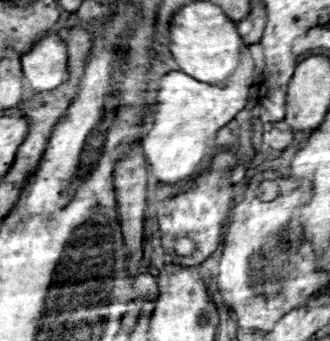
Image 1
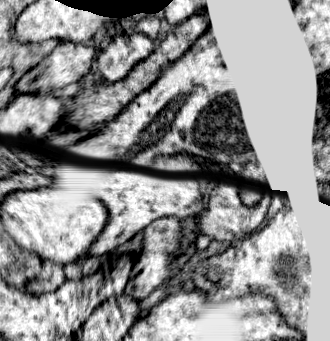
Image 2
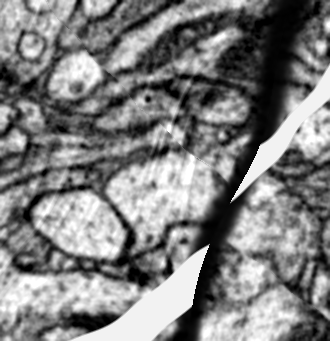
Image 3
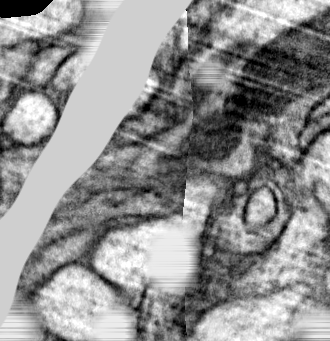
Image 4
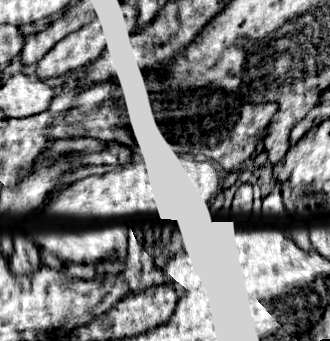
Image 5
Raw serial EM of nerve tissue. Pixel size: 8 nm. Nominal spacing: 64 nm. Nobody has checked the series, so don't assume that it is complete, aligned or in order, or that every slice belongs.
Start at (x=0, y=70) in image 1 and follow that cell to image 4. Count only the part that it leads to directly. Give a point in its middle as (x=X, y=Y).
(x=43, y=66)

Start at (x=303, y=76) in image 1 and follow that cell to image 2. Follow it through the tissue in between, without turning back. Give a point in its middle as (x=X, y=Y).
(x=100, y=333)

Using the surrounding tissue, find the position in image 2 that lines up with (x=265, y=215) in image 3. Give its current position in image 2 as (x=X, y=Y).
(x=295, y=249)

